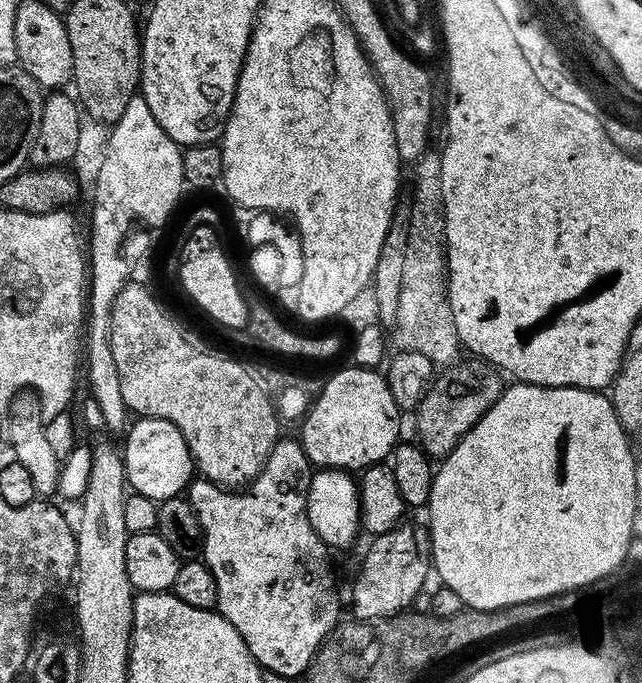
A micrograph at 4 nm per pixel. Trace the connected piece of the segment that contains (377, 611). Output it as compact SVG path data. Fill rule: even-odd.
M405 526L391 528L381 536L372 536L372 545L360 564L360 573L352 584L352 612L357 620L382 620L411 609L414 594L429 583L430 564L416 545L416 536Z

